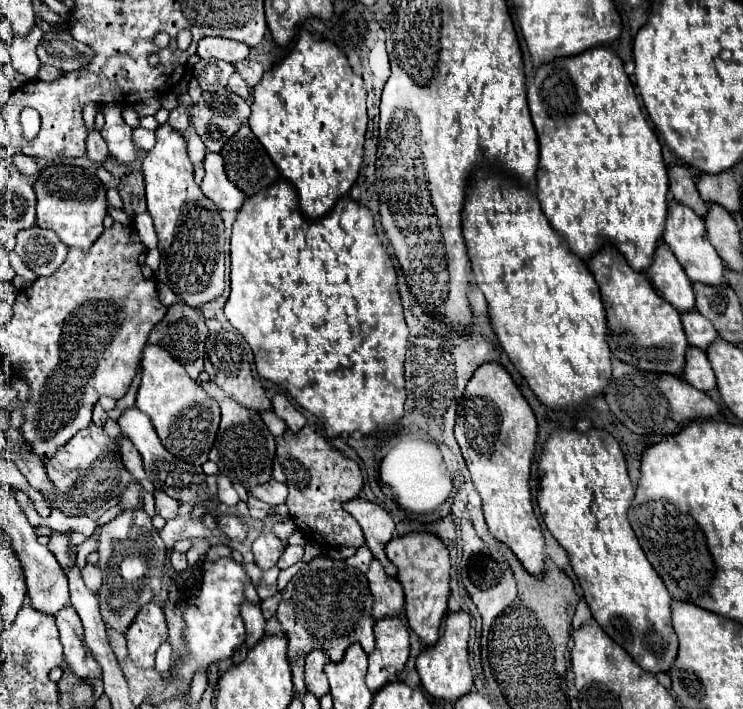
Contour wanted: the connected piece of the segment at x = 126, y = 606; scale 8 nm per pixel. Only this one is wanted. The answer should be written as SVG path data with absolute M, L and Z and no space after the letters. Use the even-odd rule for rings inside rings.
M133 482L121 494L121 506L125 506L125 512L119 514L109 524L105 524L99 536L101 544L99 544L97 566L103 572L103 586L97 598L101 604L103 622L119 632L127 632L131 620L141 610L141 606L159 596L161 576L165 574L165 560L167 560L165 544L159 532L153 528L151 518L145 514L145 510L141 510L141 504L143 504L141 486ZM135 508L139 508L139 512L135 512Z

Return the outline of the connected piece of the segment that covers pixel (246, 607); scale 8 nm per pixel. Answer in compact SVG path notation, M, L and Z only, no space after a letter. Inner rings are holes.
M243 602L243 612L241 612L241 616L243 616L243 622L245 622L245 632L247 632L247 636L245 636L245 644L251 648L251 646L255 646L261 638L263 638L263 634L265 634L265 618L263 618L263 614L261 614L261 606L259 604L251 604L251 602Z

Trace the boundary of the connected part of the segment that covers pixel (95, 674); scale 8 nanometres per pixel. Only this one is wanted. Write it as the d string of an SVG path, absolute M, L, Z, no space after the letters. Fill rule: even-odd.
M71 602L57 614L57 628L61 632L61 644L65 650L65 662L69 668L89 680L89 678L101 678L99 662L91 656L91 650L87 644L83 644L83 626L79 620L79 614L75 608L71 608Z

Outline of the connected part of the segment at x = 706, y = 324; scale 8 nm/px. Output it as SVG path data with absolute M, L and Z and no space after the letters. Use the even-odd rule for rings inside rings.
M693 310L683 312L681 320L683 320L683 328L685 328L689 344L699 348L699 350L707 350L707 346L719 336L715 332L715 326L705 316L701 316L699 312L693 312Z

